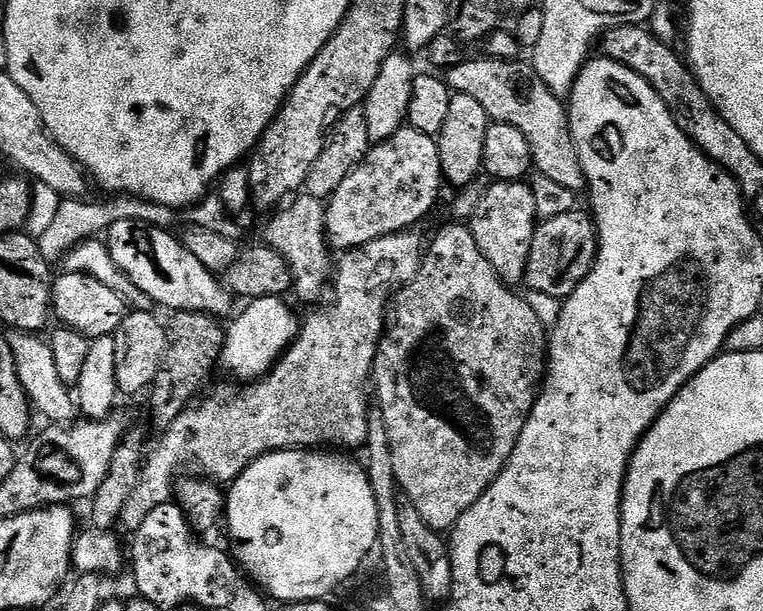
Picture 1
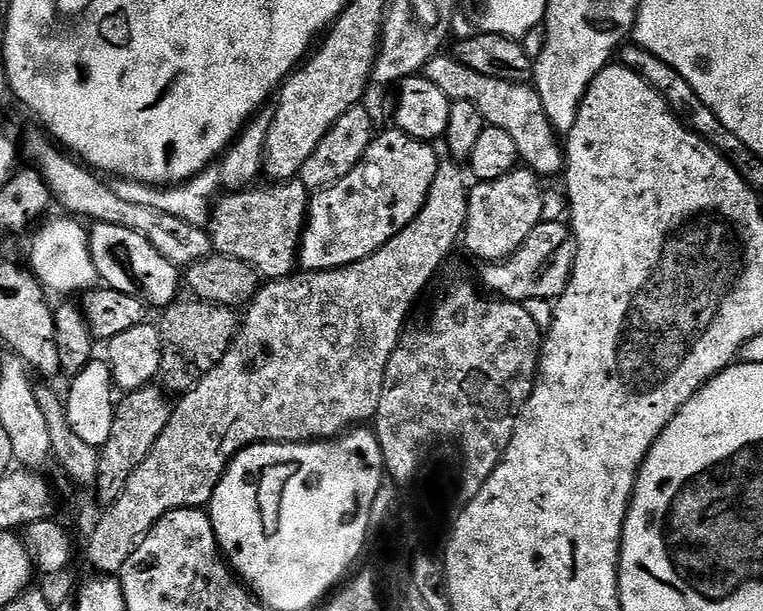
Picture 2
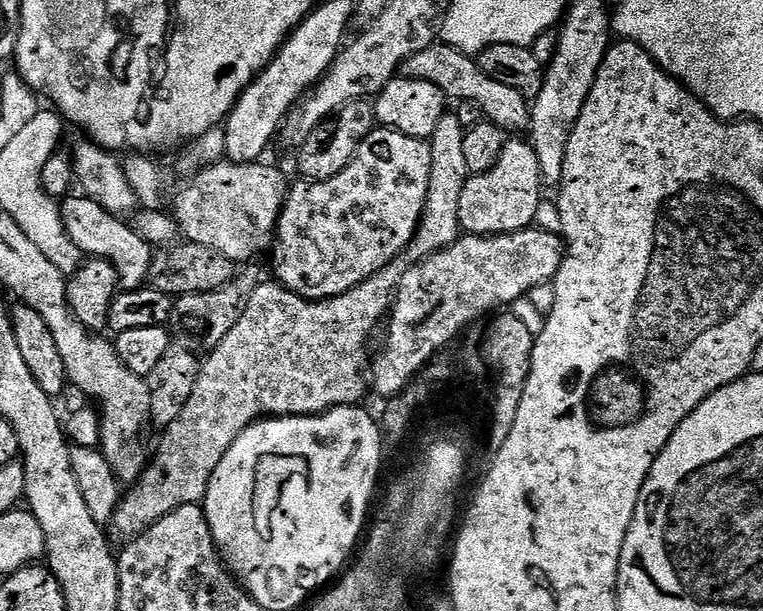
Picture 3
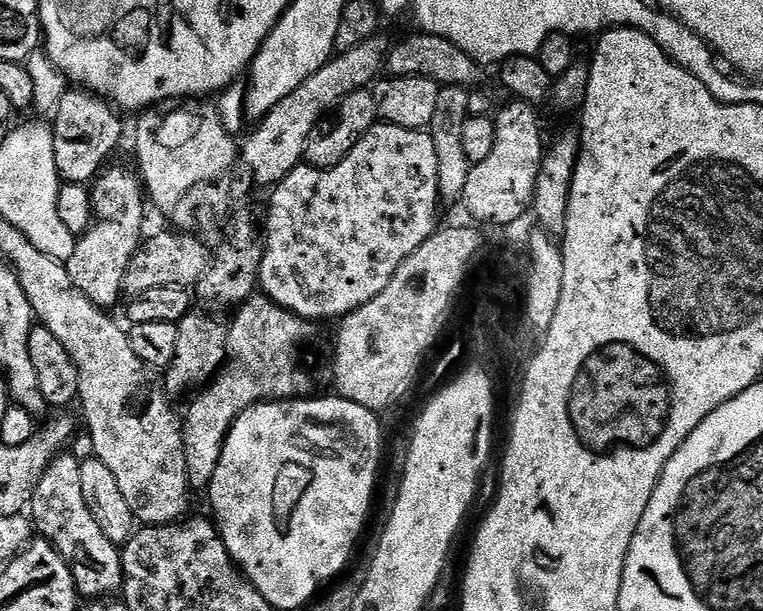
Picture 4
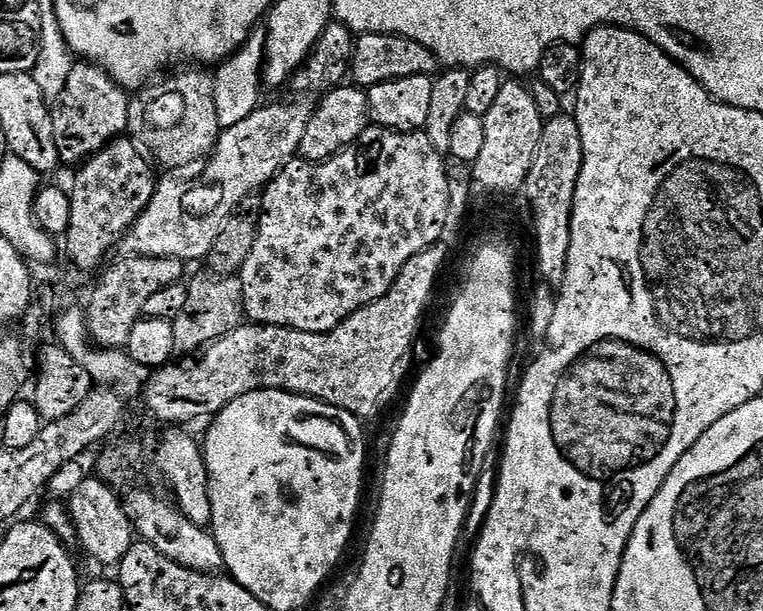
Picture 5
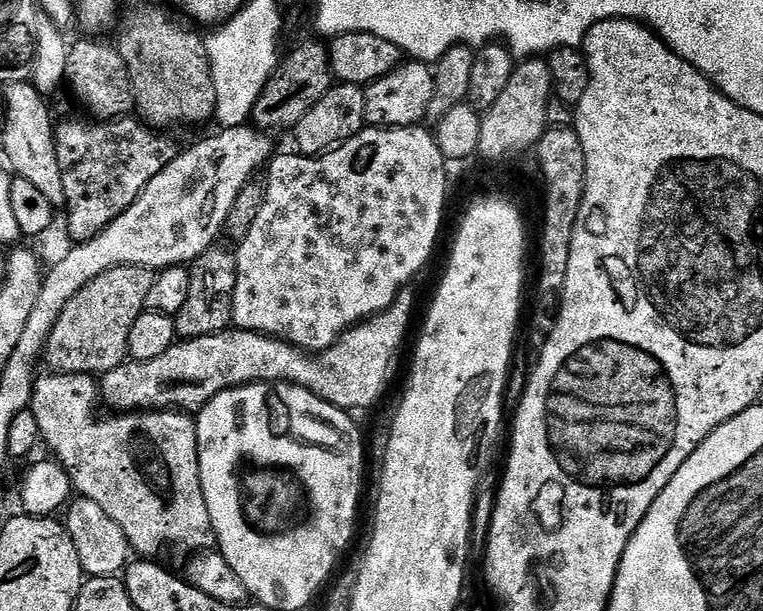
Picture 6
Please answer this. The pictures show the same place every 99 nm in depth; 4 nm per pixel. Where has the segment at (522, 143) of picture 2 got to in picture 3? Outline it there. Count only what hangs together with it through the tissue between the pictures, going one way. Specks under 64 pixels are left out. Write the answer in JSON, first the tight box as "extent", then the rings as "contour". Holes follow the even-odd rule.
{"extent":[400,42,531,133],"contour":[[[434,42],[426,50],[419,51],[403,63],[400,74],[420,81],[434,82],[447,99],[474,103],[481,113],[503,131],[510,133],[531,123],[531,111],[524,94],[501,80],[495,80],[479,70],[479,63],[450,44]]]}

